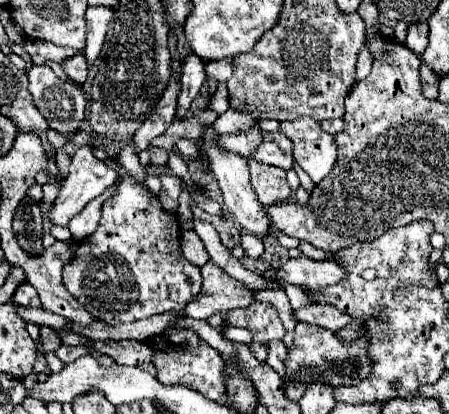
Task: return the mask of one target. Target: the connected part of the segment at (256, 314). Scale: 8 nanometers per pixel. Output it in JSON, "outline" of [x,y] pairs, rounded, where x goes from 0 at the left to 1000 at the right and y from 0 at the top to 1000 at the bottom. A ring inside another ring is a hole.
{"outline":[[[561,729],[552,744],[517,749],[508,754],[503,773],[517,787],[548,792],[561,802],[561,831],[552,836],[561,855],[570,860],[570,870],[579,870],[579,879],[592,879],[597,831],[606,821],[628,821],[637,802],[615,758],[615,744],[601,734],[584,734],[584,729]]]}

